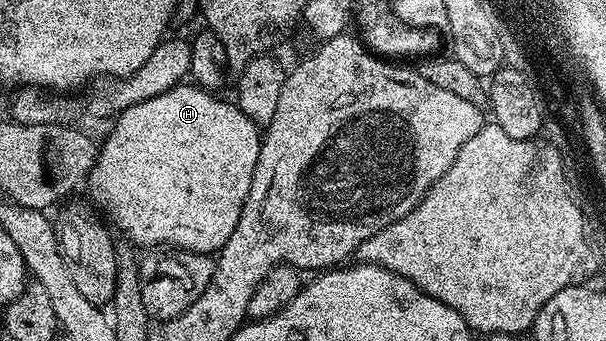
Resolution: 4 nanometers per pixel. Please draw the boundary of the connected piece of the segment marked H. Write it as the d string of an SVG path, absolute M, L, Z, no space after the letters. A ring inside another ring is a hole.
M178 84L172 86L167 92L163 92L159 96L151 96L151 100L143 100L116 115L114 122L117 123L110 128L109 135L105 138L105 144L103 142L100 145L97 162L93 165L93 171L89 173L87 187L89 186L90 196L88 195L88 197L91 199L92 205L96 209L98 206L102 210L100 213L114 227L117 225L125 233L122 235L129 242L141 248L142 246L149 246L145 248L176 248L178 250L191 250L195 254L212 255L214 252L223 249L231 236L231 232L235 232L235 224L239 224L241 209L247 200L247 192L251 188L251 180L255 172L255 164L259 160L263 134L260 129L257 131L256 124L239 107L232 106L231 103L216 98L217 96L216 93L196 84Z

